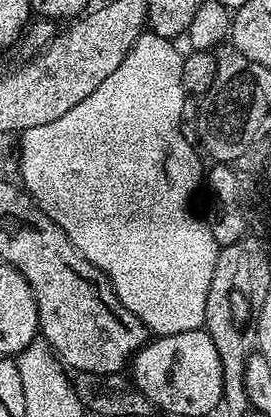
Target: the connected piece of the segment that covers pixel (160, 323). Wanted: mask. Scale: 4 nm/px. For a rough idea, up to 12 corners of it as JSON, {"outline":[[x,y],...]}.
{"outline":[[183,52],[19,136],[24,191],[158,337],[204,325]]}

